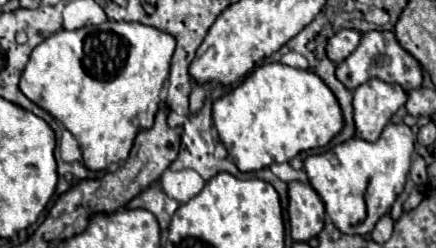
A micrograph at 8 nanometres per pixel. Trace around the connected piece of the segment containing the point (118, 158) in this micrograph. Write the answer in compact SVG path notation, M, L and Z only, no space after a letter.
M106 20L98 26L72 32L58 30L32 50L30 60L20 76L20 90L28 100L50 112L74 134L84 156L82 162L88 170L108 170L110 164L126 162L140 130L152 128L154 116L160 108L160 90L168 78L174 50L174 36L138 22Z

